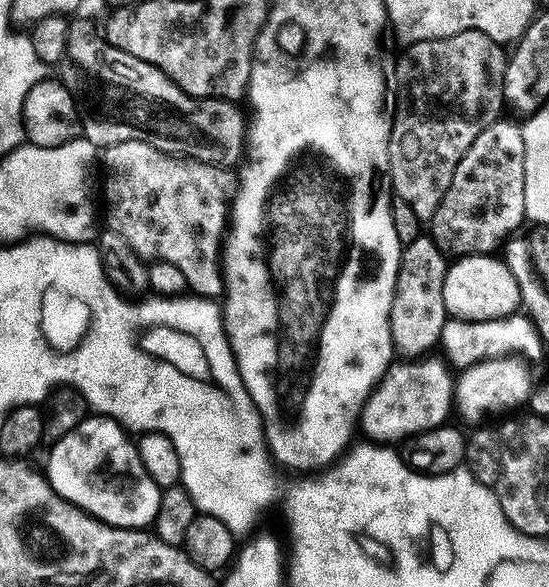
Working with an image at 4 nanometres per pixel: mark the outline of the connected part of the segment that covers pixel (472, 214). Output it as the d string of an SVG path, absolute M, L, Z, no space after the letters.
M501 117L489 124L476 137L472 147L465 152L456 165L448 191L441 200L429 224L429 232L433 241L440 247L443 254L452 259L464 256L486 255L499 245L525 222L524 207L524 137L521 124L508 117Z

